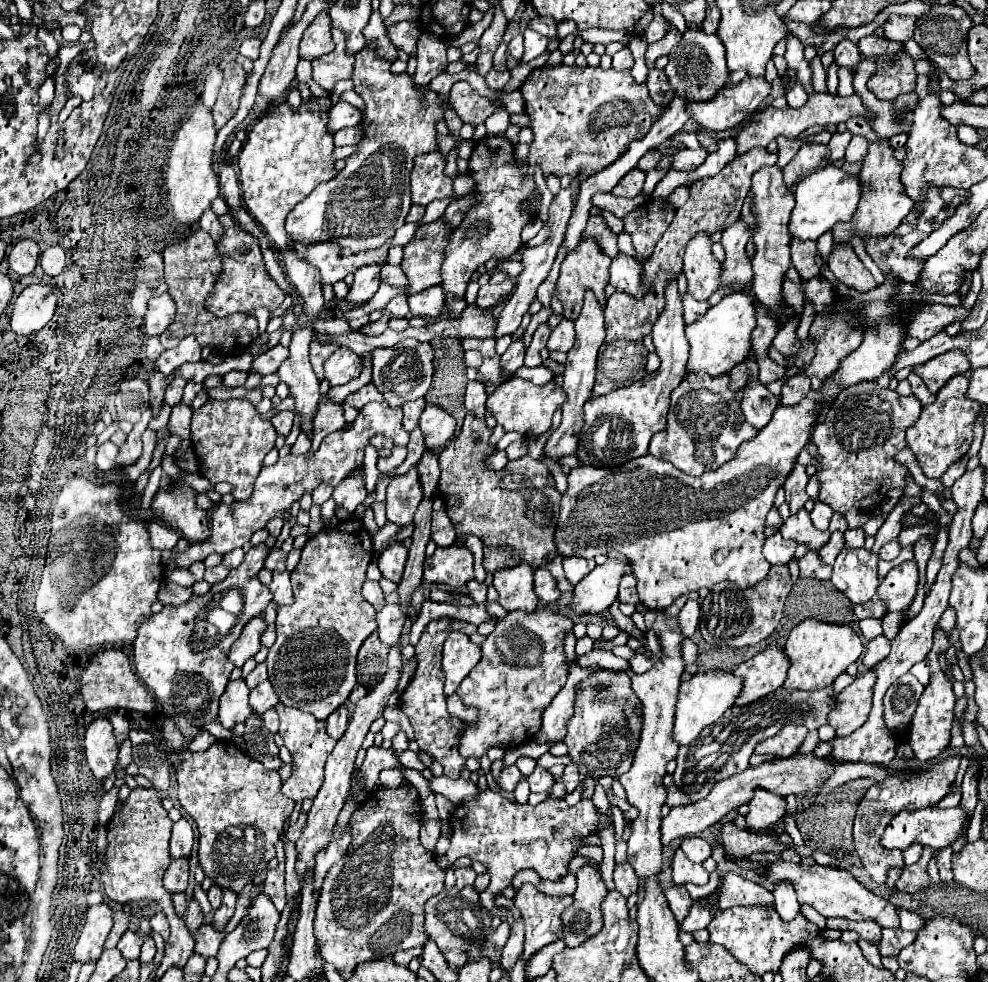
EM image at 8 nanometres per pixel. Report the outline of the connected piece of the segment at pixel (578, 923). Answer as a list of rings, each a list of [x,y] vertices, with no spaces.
[[[584,866],[580,872],[578,872],[578,888],[574,892],[574,902],[570,908],[566,908],[566,912],[562,914],[562,934],[560,934],[560,940],[566,942],[568,948],[576,948],[580,946],[582,942],[586,942],[588,938],[592,938],[594,934],[598,934],[604,926],[602,922],[602,910],[600,910],[600,904],[604,902],[608,890],[606,890],[606,884],[602,882],[600,874],[596,872],[596,868],[592,866]]]

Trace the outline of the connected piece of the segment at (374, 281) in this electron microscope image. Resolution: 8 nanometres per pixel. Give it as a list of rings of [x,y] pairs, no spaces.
[[[388,258],[384,262],[366,264],[366,266],[358,268],[356,274],[354,274],[354,286],[350,288],[346,300],[356,302],[356,304],[362,304],[362,302],[370,300],[380,286],[380,270],[382,270],[384,264],[388,264]]]

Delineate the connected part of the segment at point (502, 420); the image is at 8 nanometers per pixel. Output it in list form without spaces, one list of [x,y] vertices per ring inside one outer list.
[[[512,378],[496,388],[496,392],[488,398],[486,408],[496,416],[498,424],[502,424],[506,432],[518,432],[526,438],[534,438],[550,430],[552,416],[558,408],[562,408],[564,402],[566,402],[566,392],[554,386],[554,382],[546,386],[534,386],[528,380]]]

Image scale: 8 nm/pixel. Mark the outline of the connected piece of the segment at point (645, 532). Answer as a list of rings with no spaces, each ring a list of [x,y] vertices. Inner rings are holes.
[[[902,298],[898,316],[866,328],[862,344],[842,360],[830,382],[822,382],[818,392],[810,390],[794,408],[778,406],[772,422],[756,438],[744,442],[734,460],[716,472],[694,478],[650,454],[618,468],[574,468],[568,474],[568,490],[562,496],[556,528],[560,554],[594,558],[610,550],[622,552],[632,562],[640,602],[654,612],[668,608],[682,594],[712,588],[720,580],[750,588],[766,578],[770,562],[762,556],[764,518],[774,504],[776,492],[790,476],[798,454],[808,444],[818,416],[844,388],[864,380],[878,380],[896,362],[904,350],[906,322],[920,304],[928,304],[928,300]]]

